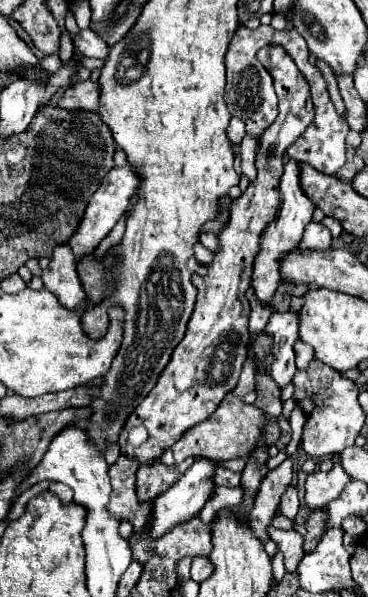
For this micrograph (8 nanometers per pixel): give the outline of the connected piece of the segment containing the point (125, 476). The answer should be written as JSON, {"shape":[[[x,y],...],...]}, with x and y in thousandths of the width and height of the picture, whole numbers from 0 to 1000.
{"shape":[[[323,762],[323,772],[296,782],[296,799],[302,799],[302,843],[296,856],[307,866],[323,873],[345,866],[361,876],[361,886],[383,886],[399,879],[399,869],[410,863],[410,846],[372,839],[367,829],[367,789],[378,776],[356,772],[340,762]]]}

